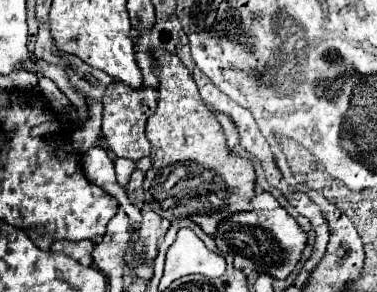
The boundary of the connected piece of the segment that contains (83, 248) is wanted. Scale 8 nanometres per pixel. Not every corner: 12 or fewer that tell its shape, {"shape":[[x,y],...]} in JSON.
{"shape":[[57,240],[53,252],[91,266],[95,242]]}

